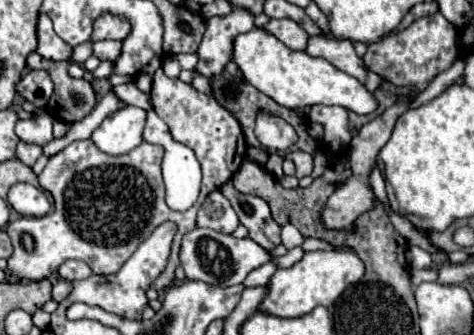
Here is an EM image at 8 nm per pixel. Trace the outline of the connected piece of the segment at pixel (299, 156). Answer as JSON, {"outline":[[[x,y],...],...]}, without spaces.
{"outline":[[[292,152],[292,154],[288,154],[288,158],[296,164],[296,178],[308,176],[312,172],[312,168],[314,168],[314,160],[306,152]]]}

